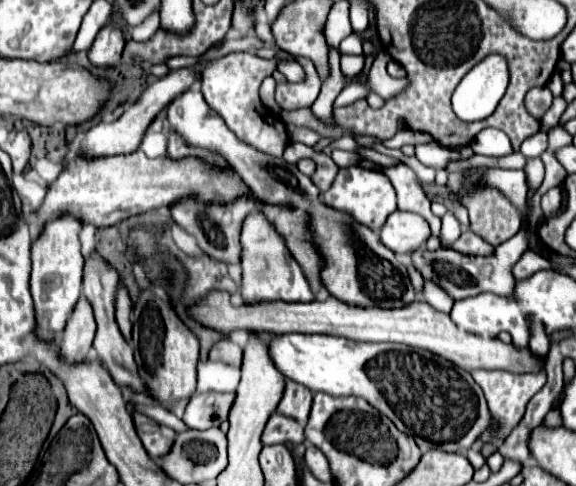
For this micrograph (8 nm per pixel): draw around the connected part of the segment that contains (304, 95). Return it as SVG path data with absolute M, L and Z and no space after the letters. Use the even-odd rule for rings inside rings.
M294 57L294 61L302 65L306 77L300 83L286 81L286 83L276 85L276 103L284 111L296 111L302 107L310 107L316 101L320 85L322 85L318 79L318 73L314 69L314 63L310 63L310 59Z

